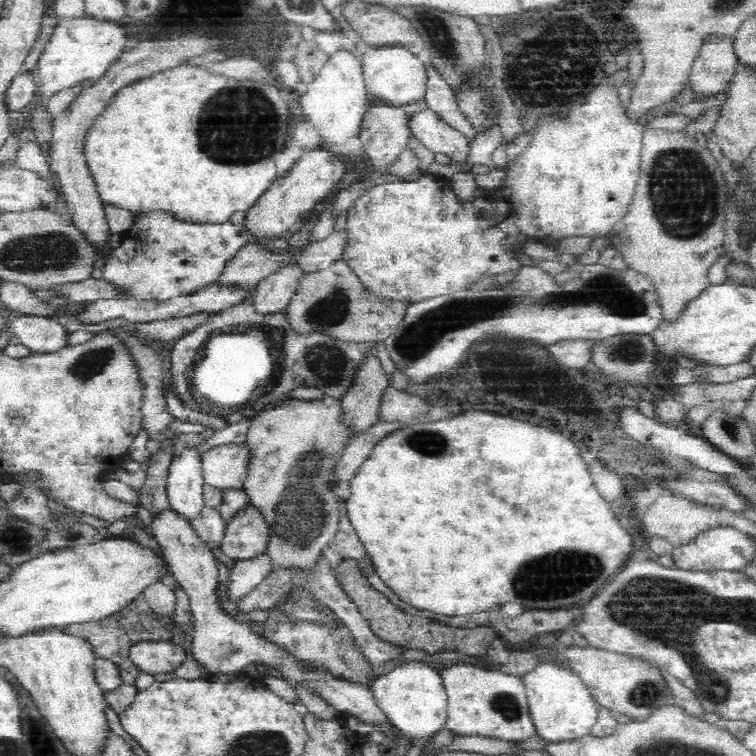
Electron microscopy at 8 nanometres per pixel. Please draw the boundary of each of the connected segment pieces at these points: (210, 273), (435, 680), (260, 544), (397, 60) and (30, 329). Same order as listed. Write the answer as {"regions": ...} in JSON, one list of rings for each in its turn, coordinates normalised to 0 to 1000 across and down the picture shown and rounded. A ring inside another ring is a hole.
{"regions":[[[[212,275],[177,278],[171,300],[138,348],[136,366],[169,380],[175,394],[222,397],[280,376],[299,345],[323,328],[328,316],[321,299],[306,294],[253,292]]],[[[541,874],[513,886],[489,910],[500,934],[526,964],[546,975],[566,974],[585,966],[591,954],[591,915],[582,889],[557,876]]],[[[328,664],[299,689],[292,726],[307,738],[328,738],[352,729],[354,710],[347,675]]],[[[492,63],[479,74],[478,91],[483,108],[483,151],[497,140],[530,143],[562,128],[562,86],[533,63]]],[[[22,415],[17,421],[17,452],[32,455],[46,467],[70,468],[94,458],[94,440],[69,419]]]]}

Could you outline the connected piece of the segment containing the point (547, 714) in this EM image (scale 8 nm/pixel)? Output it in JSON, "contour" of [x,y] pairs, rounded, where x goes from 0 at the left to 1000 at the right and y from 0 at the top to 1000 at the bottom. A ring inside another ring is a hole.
{"contour":[[[717,873],[692,894],[692,906],[700,940],[713,974],[728,983],[741,983],[783,972],[792,933],[765,892]]]}

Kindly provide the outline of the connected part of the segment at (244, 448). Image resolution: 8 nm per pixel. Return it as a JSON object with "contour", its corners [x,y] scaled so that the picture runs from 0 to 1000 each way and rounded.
{"contour":[[[302,585],[269,599],[272,640],[316,648],[331,630],[333,591],[324,585]]]}

